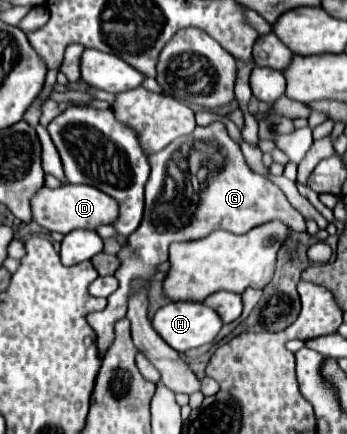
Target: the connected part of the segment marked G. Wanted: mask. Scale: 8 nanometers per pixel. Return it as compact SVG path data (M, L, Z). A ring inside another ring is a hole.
M213 121L207 127L195 127L193 133L179 137L163 151L151 155L149 167L149 181L145 183L145 217L135 233L129 235L127 247L123 247L119 253L121 267L115 273L119 287L109 295L109 303L103 311L87 315L87 323L97 333L99 359L105 357L109 345L113 343L115 321L127 313L131 281L135 277L149 281L155 273L155 267L167 261L167 249L173 241L207 237L217 229L243 235L249 229L269 221L281 221L293 231L305 231L303 215L287 201L275 183L247 167L239 145L229 137L221 121ZM203 159L211 161L215 169L203 169Z

